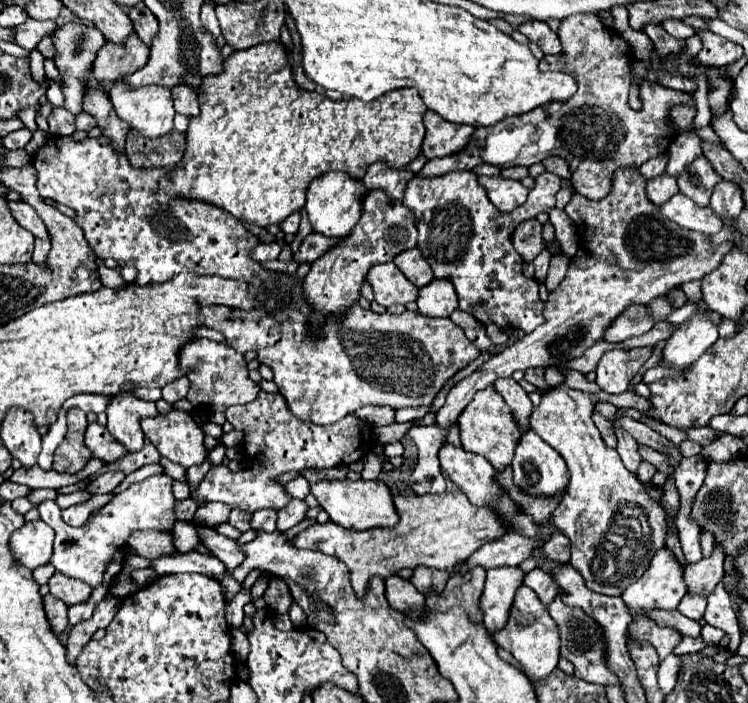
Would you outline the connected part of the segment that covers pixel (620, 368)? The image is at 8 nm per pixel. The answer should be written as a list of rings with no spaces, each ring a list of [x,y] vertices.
[[[650,348],[608,350],[598,362],[596,384],[610,394],[626,392],[636,370],[640,370],[640,366],[648,358],[650,358]]]

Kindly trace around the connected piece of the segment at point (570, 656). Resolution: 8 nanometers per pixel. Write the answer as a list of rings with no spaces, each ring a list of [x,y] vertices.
[[[556,594],[554,602],[548,606],[550,616],[554,618],[558,632],[560,632],[560,658],[566,658],[572,662],[576,678],[582,678],[590,684],[602,684],[602,686],[620,686],[618,676],[606,666],[606,640],[602,638],[602,630],[598,630],[598,622],[594,618],[586,618],[582,610],[570,608],[562,602],[562,594]]]

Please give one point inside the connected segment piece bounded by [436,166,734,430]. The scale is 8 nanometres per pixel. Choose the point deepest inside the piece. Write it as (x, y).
(628, 253)

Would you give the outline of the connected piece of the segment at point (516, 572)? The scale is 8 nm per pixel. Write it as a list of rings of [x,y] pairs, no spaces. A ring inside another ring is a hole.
[[[518,566],[494,568],[486,574],[486,586],[480,600],[480,608],[484,610],[484,624],[494,634],[508,620],[508,610],[512,606],[512,598],[516,590],[524,582],[524,572]]]

